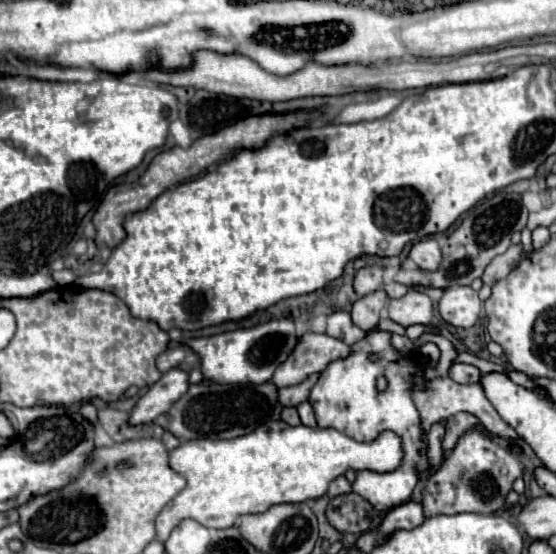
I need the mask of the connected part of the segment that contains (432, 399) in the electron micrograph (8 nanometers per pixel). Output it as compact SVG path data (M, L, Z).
M436 377L436 379L432 379L428 383L428 389L426 391L420 391L418 387L414 387L412 397L414 397L414 403L416 403L416 407L420 411L420 417L422 417L422 431L424 431L422 439L424 441L426 441L426 433L430 431L430 425L432 423L438 423L440 419L448 419L448 417L452 417L452 415L456 415L460 411L466 411L466 413L476 415L480 419L480 423L492 435L496 435L500 439L508 439L508 441L514 441L514 443L520 439L518 433L508 423L502 421L502 417L498 415L498 411L494 409L494 405L486 399L486 393L482 391L482 385L478 385L478 383L476 385L460 385L460 383L452 381L450 377Z

